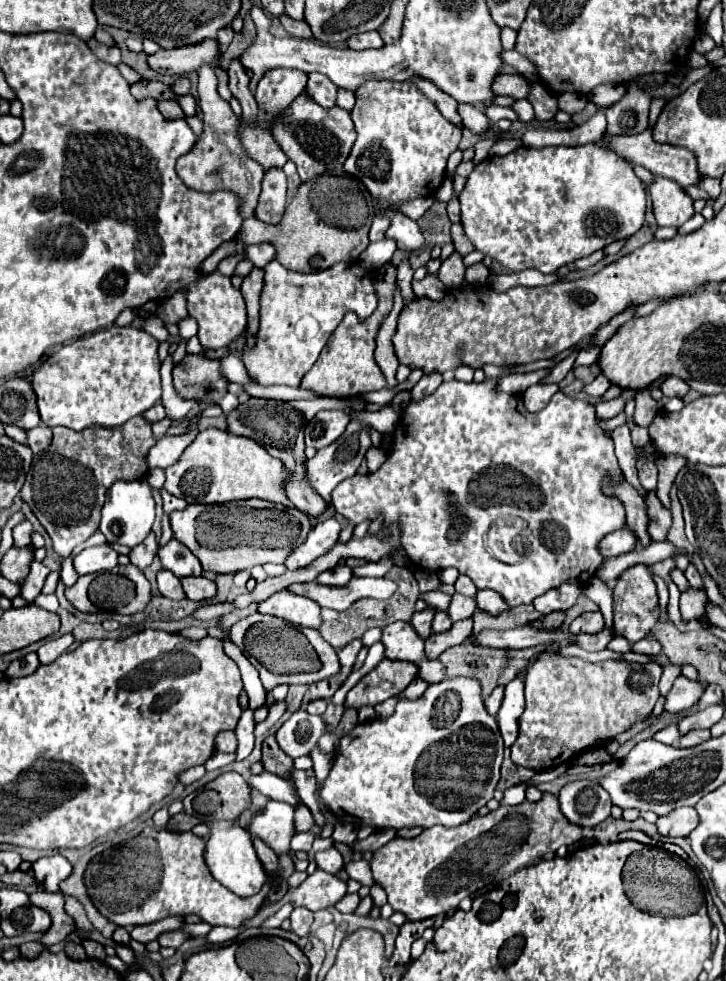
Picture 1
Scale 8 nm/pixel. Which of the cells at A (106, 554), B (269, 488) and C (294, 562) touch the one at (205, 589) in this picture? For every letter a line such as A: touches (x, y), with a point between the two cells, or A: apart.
A: apart
B: apart
C: apart

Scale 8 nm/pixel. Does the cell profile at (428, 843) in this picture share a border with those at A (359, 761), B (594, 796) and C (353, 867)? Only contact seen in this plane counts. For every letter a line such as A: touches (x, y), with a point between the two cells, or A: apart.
A: touches (450, 827)
B: touches (565, 816)
C: touches (371, 872)

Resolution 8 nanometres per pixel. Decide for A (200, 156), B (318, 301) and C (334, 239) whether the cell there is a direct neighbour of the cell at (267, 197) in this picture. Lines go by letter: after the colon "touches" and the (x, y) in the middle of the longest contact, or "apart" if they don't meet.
A: touches (259, 194)
B: apart
C: touches (282, 216)

